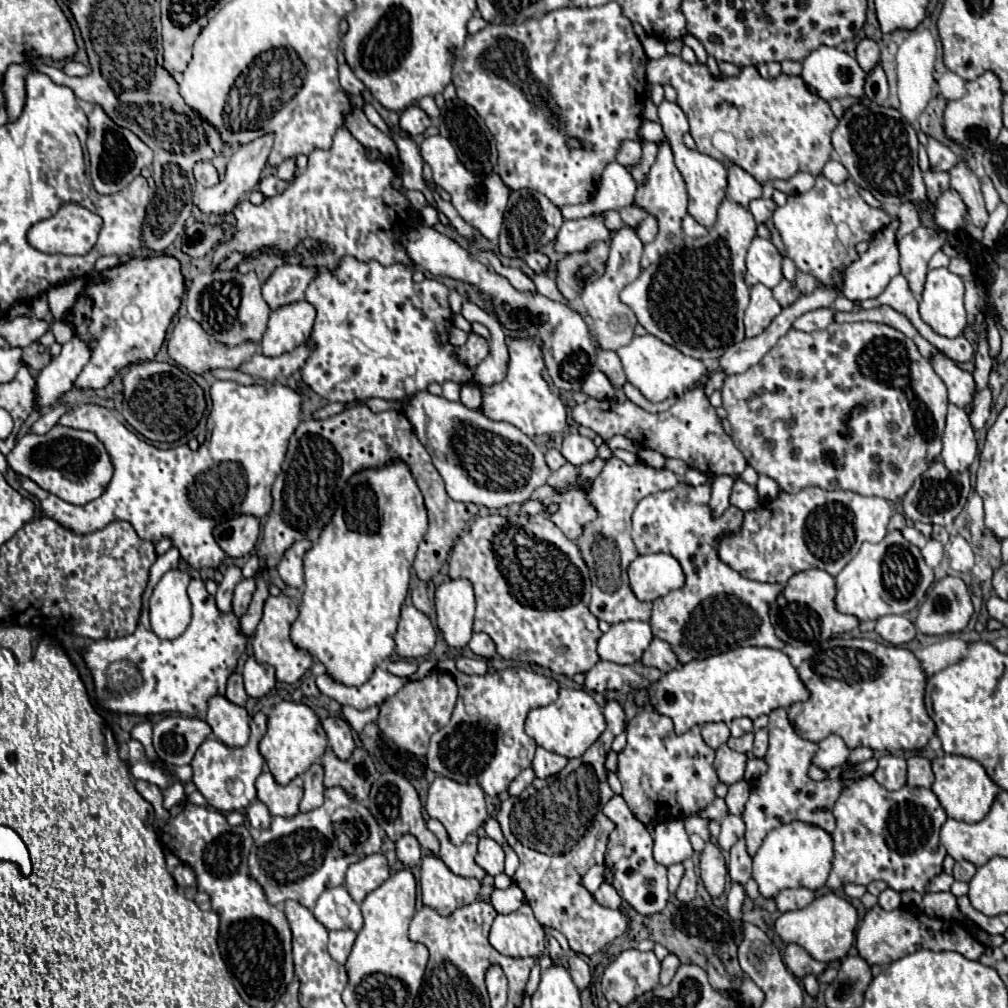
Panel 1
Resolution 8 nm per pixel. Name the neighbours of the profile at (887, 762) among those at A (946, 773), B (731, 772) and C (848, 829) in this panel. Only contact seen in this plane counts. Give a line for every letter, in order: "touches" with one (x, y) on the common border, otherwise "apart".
A: apart
B: apart
C: touches (886, 787)

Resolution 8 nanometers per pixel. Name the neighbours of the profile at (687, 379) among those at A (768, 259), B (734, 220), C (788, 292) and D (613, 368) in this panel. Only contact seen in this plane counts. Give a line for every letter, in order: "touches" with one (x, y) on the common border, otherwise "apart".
A: apart
B: touches (673, 346)
C: apart
D: touches (621, 365)

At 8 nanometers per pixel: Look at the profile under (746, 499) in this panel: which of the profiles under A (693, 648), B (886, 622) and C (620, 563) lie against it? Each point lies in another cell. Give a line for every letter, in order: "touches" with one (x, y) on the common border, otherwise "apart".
A: touches (738, 508)
B: apart
C: apart

